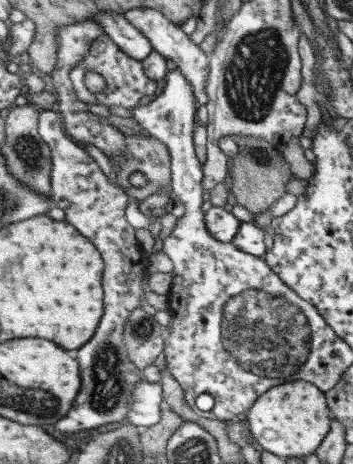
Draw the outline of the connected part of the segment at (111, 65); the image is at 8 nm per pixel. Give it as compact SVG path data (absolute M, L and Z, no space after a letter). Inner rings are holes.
M106 33L99 35L92 42L89 52L71 70L70 77L82 102L113 108L113 112L121 112L121 116L125 116L125 112L129 112L129 110L135 109L138 104L141 104L141 98L145 98L145 96L155 96L157 98L157 92L162 92L161 84L157 84L157 80L153 80L145 72L142 61L129 56L129 53L126 53ZM88 70L98 72L107 81L107 86L98 94L91 92L85 84L85 76L89 74Z

